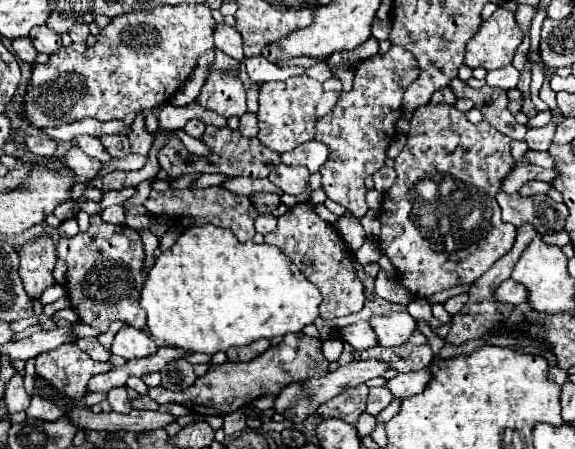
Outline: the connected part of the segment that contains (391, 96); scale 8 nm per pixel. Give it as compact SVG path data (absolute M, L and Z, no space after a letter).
M392 45L386 53L364 59L356 67L354 89L340 93L328 115L316 121L316 141L328 145L330 155L322 165L322 189L326 195L344 205L354 217L364 217L368 207L364 201L364 179L384 167L386 151L396 137L396 121L402 115L402 95L412 81L418 79L418 65L412 53Z

